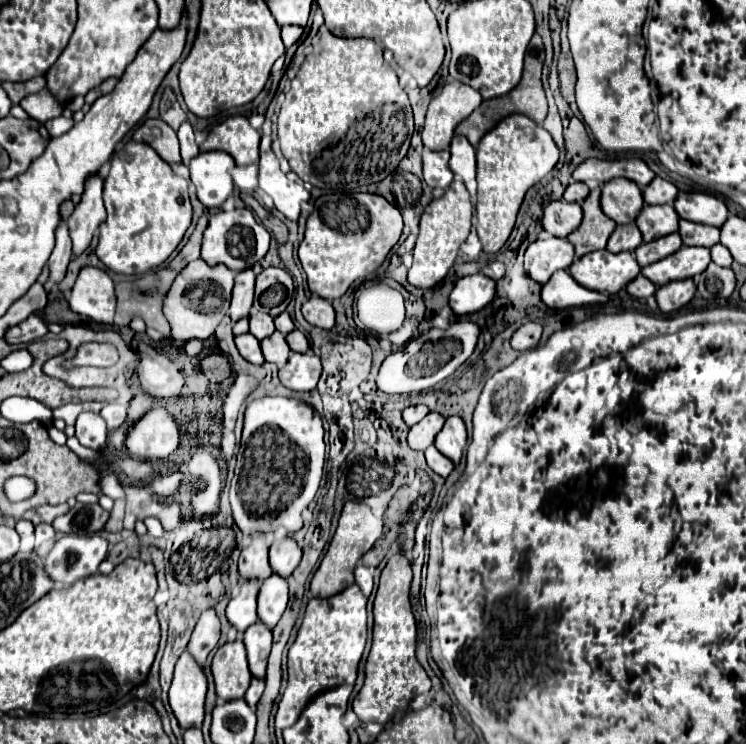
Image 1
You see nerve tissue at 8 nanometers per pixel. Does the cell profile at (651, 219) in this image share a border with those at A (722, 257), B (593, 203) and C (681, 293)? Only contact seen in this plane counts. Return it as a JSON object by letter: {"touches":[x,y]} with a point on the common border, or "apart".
{"A":"apart","B":"apart","C":"apart"}

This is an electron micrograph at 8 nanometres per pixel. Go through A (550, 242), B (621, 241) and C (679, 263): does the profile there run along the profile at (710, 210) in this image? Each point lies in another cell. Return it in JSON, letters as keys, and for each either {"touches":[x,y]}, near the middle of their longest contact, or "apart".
{"A":"apart","B":"apart","C":"apart"}

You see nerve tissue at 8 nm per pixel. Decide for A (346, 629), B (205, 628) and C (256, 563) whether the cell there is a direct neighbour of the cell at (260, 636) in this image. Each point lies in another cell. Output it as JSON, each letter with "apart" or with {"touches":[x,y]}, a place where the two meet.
{"A":"apart","B":"apart","C":"apart"}

